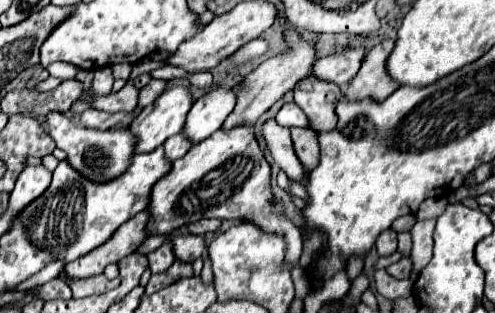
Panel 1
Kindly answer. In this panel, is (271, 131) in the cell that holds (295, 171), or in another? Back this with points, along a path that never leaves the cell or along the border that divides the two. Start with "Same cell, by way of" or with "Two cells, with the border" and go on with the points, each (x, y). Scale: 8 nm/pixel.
Same cell, by way of (288, 161)

